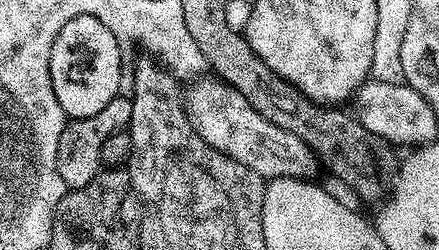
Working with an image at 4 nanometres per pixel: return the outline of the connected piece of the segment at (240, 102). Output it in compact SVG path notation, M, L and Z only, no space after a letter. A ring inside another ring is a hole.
M220 80L205 81L198 81L190 94L188 91L185 98L185 111L189 113L189 119L195 132L199 132L199 136L206 144L231 156L236 162L251 168L259 177L266 180L274 178L308 179L312 175L309 173L312 172L313 166L315 167L315 159L311 148L307 148L307 144L303 144L303 140L299 140L299 136L291 136L291 132L279 128L279 124L271 124L271 120L263 120L263 116L259 116L259 112L255 112L255 108L251 108L251 104L247 104L247 100L243 100L243 96L239 96L239 92L235 92L235 88L225 85Z

